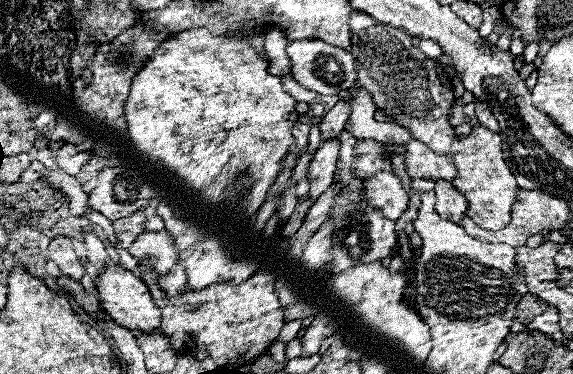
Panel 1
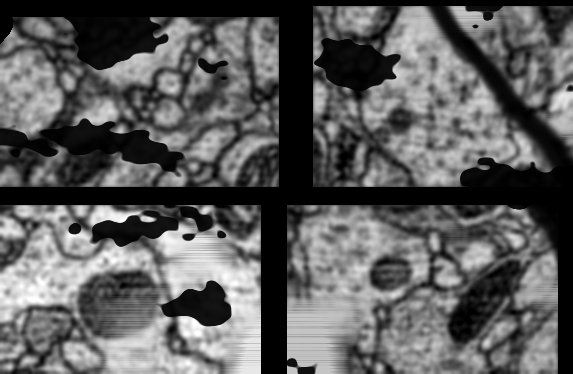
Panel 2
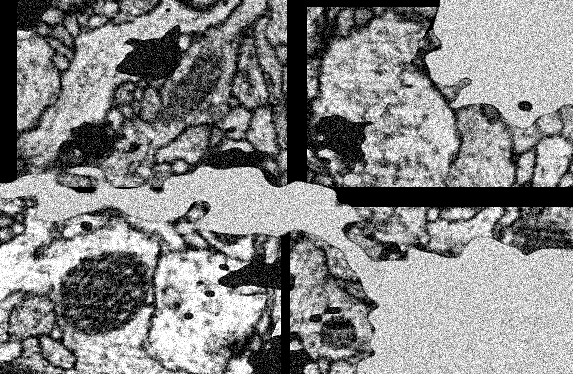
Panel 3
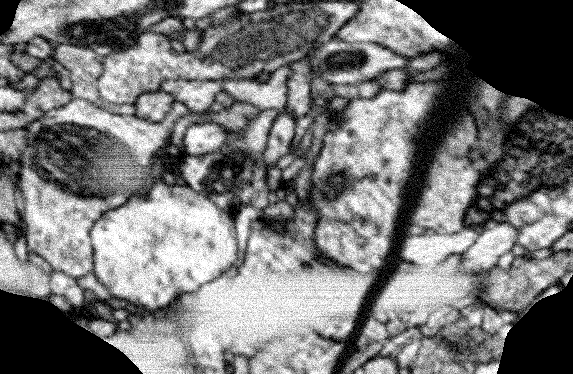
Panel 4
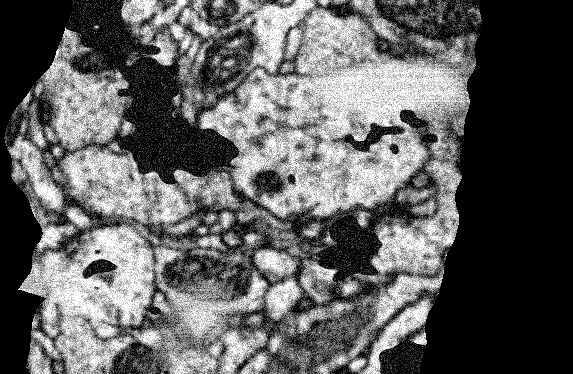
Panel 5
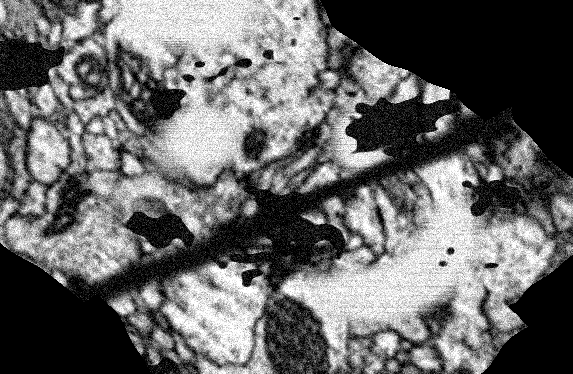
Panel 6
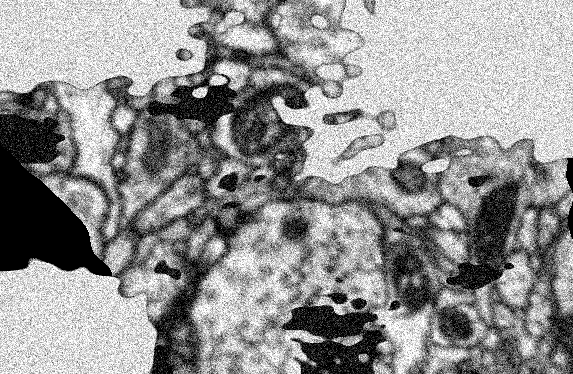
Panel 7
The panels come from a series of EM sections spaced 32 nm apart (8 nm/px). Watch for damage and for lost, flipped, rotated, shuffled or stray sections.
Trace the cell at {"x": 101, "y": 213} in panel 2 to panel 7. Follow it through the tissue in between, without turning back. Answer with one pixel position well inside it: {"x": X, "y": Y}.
{"x": 233, "y": 33}

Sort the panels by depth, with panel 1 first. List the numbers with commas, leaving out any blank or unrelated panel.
1, 4, 6, 5, 3, 7, 2

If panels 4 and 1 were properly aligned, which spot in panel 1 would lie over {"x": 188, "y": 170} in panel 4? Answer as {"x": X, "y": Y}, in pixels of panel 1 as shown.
{"x": 387, "y": 239}

